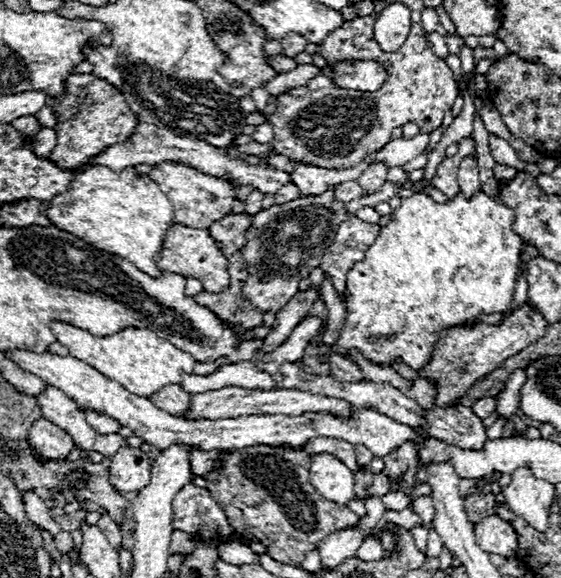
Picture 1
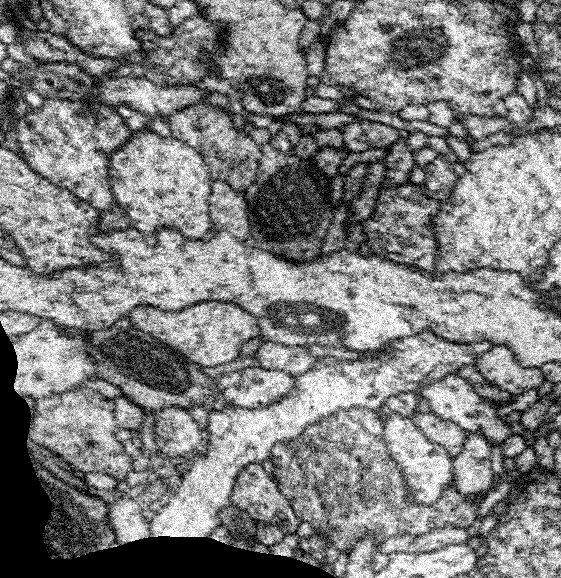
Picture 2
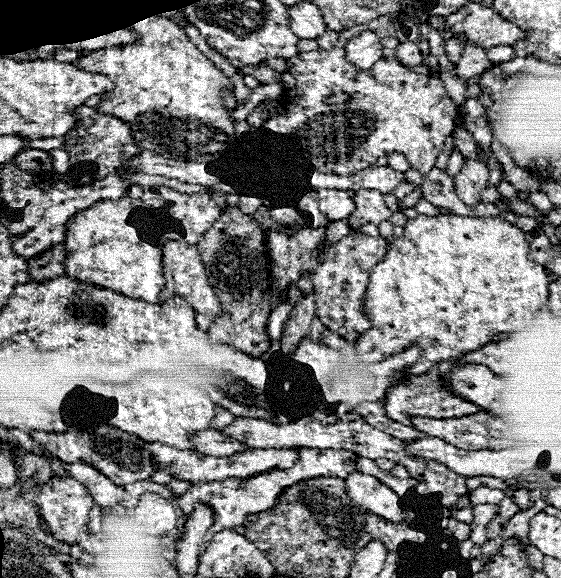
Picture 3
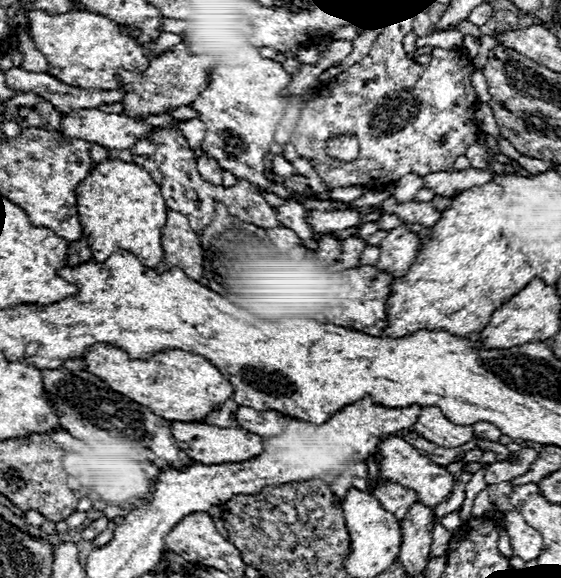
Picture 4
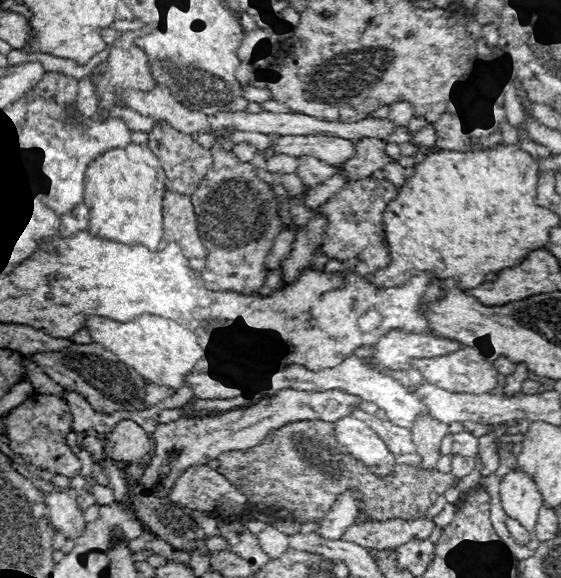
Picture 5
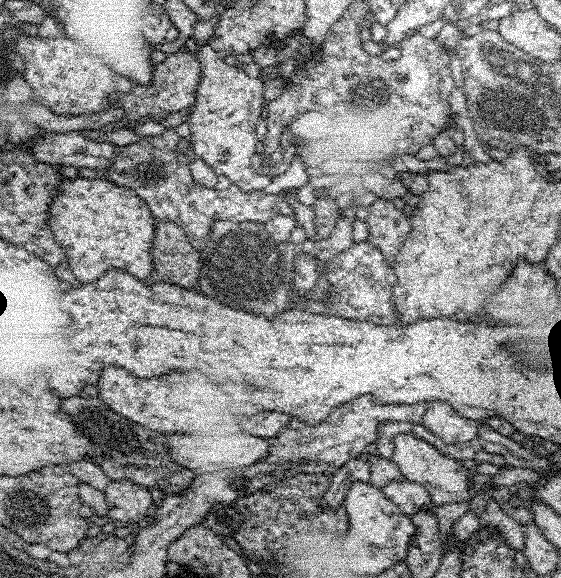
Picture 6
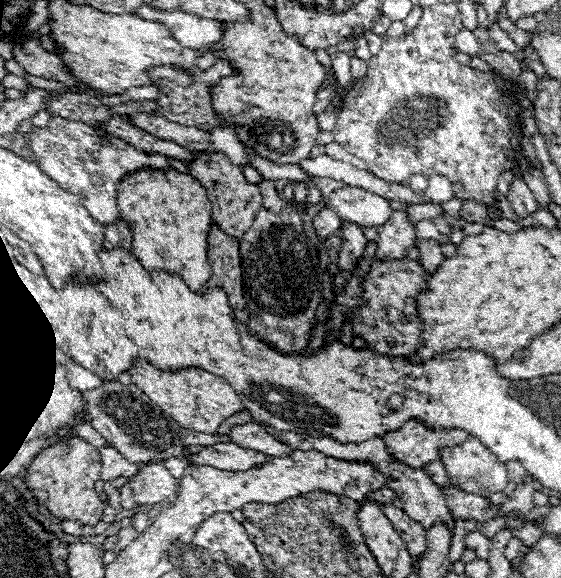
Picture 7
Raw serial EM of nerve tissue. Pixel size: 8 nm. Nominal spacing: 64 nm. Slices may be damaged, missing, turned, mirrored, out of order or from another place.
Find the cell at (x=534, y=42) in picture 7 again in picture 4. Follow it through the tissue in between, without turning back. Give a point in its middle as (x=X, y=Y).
(x=537, y=44)

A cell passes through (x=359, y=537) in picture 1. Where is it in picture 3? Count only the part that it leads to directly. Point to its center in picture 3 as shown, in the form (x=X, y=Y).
(x=369, y=563)

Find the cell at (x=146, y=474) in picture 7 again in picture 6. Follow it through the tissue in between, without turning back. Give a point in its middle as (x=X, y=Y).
(x=126, y=501)

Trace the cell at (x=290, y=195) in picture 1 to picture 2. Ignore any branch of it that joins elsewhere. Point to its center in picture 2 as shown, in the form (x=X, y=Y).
(x=329, y=159)

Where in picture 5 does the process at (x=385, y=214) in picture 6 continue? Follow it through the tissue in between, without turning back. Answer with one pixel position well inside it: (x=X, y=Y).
(x=394, y=173)

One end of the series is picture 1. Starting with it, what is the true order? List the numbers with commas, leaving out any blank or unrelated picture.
1, 3, 5, 7, 2, 4, 6

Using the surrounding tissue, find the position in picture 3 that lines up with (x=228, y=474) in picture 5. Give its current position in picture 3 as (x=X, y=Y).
(x=255, y=543)

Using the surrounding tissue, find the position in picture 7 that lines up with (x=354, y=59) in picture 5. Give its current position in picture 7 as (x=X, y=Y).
(x=409, y=107)

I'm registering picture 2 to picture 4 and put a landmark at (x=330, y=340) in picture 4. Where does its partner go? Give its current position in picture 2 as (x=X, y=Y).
(x=377, y=273)

